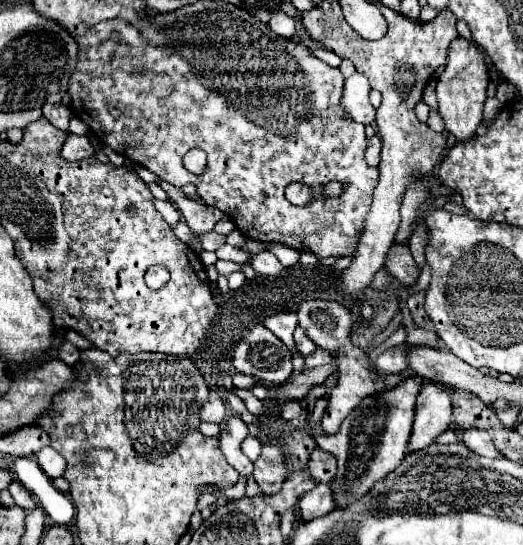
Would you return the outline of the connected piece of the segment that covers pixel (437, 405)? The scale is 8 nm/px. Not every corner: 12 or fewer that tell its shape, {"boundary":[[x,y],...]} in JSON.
{"boundary":[[425,383],[409,451],[425,449],[453,423],[451,391]]}

